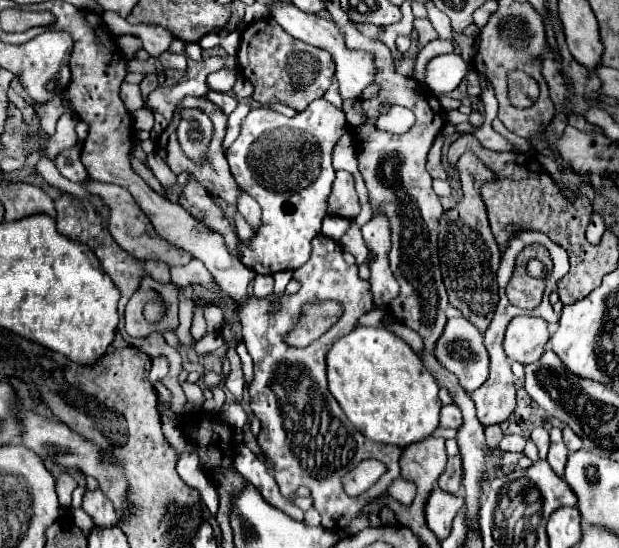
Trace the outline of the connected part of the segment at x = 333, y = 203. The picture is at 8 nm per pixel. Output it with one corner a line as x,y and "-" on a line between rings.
344,170
336,172
328,212
348,220
354,220
360,214
360,202
354,190
354,178
350,172
344,172

